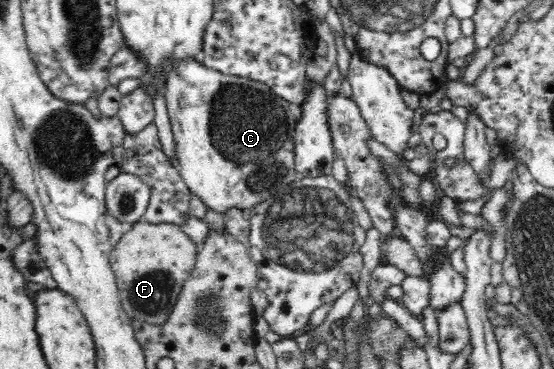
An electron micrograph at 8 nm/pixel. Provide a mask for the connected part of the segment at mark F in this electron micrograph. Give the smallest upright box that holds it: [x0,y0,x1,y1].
[109,220,198,326]

